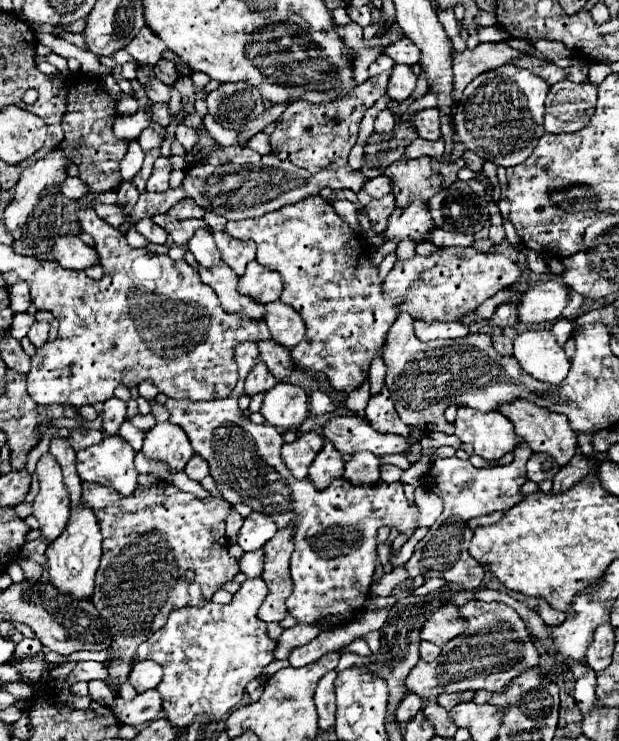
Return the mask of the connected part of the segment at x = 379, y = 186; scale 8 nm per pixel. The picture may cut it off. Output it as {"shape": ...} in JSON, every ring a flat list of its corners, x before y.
{"shape":[[376,177,376,179,368,179,364,185,362,185,362,191,366,191,368,195,372,195,372,197,384,197,386,193,390,193,392,191,392,187,390,187,390,181,388,181,388,177]]}

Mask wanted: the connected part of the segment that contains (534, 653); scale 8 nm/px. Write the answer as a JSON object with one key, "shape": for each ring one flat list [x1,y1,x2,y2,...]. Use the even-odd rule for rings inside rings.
{"shape":[[474,599,462,605,460,613,468,619,470,625,468,635,456,637,462,641,452,641,452,665,418,661,404,681,406,689,424,701,436,699,440,693,456,693,466,689,498,691,508,681,518,677,526,669,526,663,536,665,536,661,540,661,540,651,536,649,524,621,512,607,504,603,484,603],[414,683,422,685,422,689,414,689]]}

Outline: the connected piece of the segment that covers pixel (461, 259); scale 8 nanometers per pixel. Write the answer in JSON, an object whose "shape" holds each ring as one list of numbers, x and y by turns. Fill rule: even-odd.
{"shape":[[446,247,430,257,414,255,406,261,396,261,382,283,384,297,402,297,400,311,424,321,458,321,460,315,476,309,480,301,496,291,516,283,522,269,508,257,498,253,480,253,472,247]]}

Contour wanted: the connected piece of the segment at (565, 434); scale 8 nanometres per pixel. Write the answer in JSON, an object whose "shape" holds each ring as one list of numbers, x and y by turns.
{"shape":[[514,399,510,403,504,403,500,405,498,409,500,413,504,413,512,423,514,423,514,431,520,439,524,439,528,443,528,447,534,451,534,453,546,453,546,455,552,455,560,465,566,465,574,455,576,455,576,431,570,429,568,425,568,419,560,413,552,413,544,407,538,407,526,399]]}

